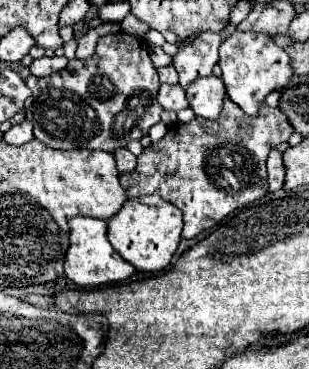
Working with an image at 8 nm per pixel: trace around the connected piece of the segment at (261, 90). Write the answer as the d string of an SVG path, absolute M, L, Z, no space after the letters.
M235 31L219 49L219 65L223 69L223 83L231 101L235 101L247 115L257 115L265 95L289 85L293 75L289 67L289 55L275 47L271 35L263 33L239 33Z

